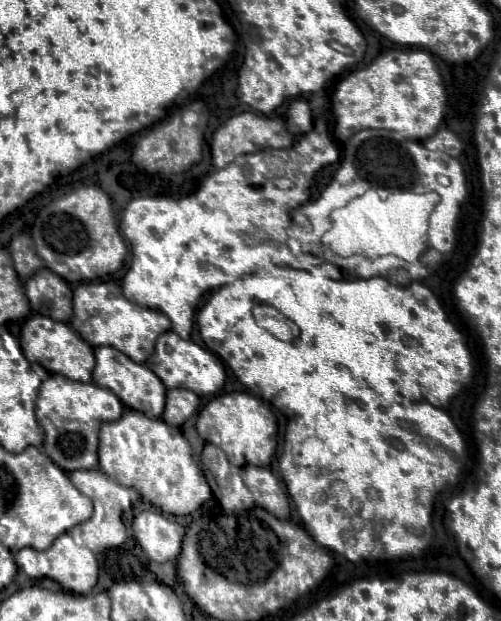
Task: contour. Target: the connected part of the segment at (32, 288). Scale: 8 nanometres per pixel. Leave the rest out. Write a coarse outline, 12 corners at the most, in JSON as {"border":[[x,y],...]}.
{"border":[[40,269],[26,283],[32,311],[58,321],[72,317],[72,289]]}

